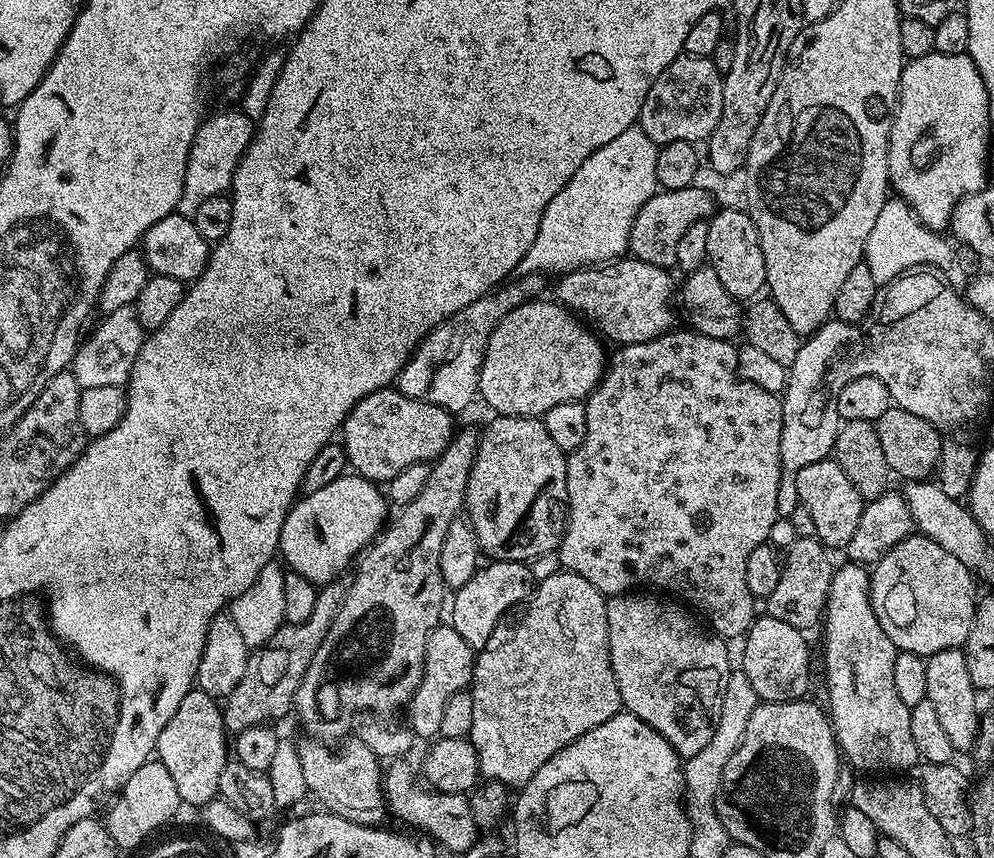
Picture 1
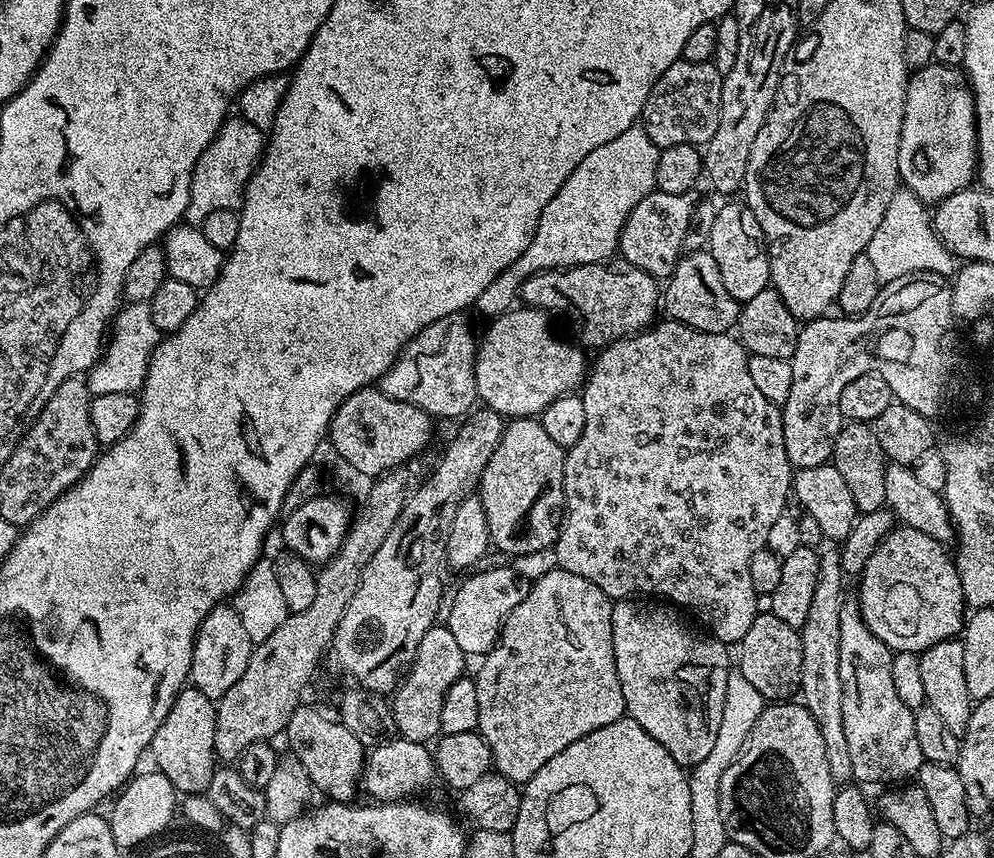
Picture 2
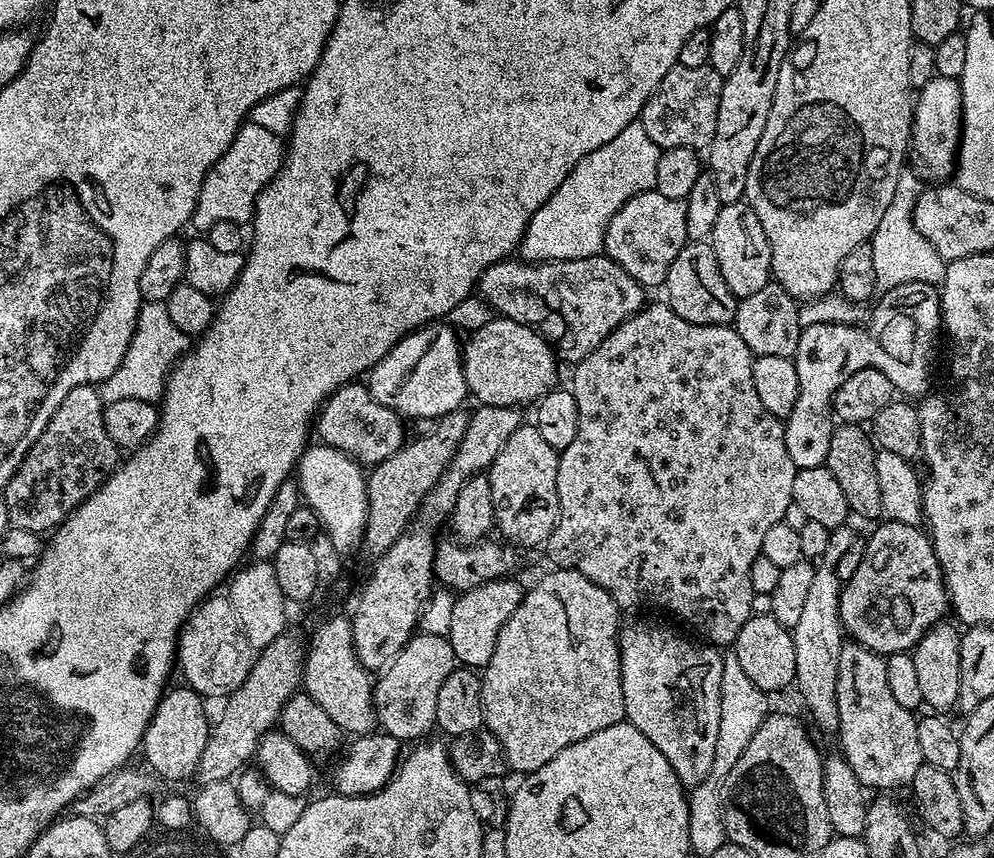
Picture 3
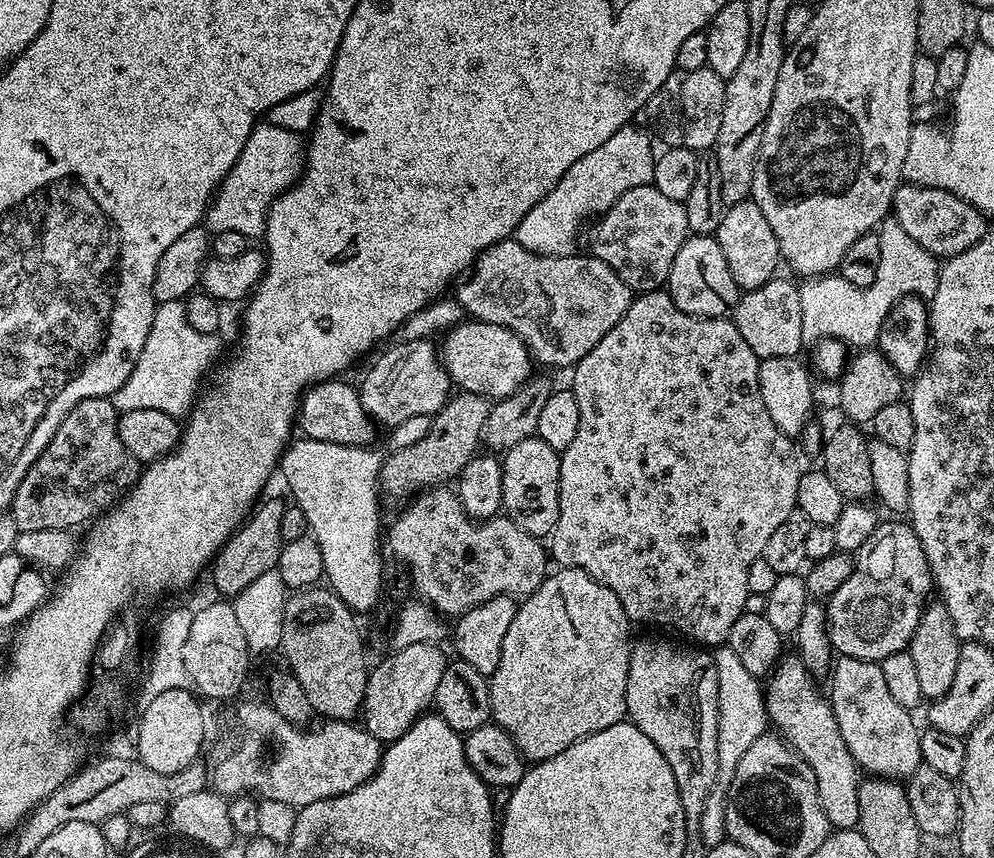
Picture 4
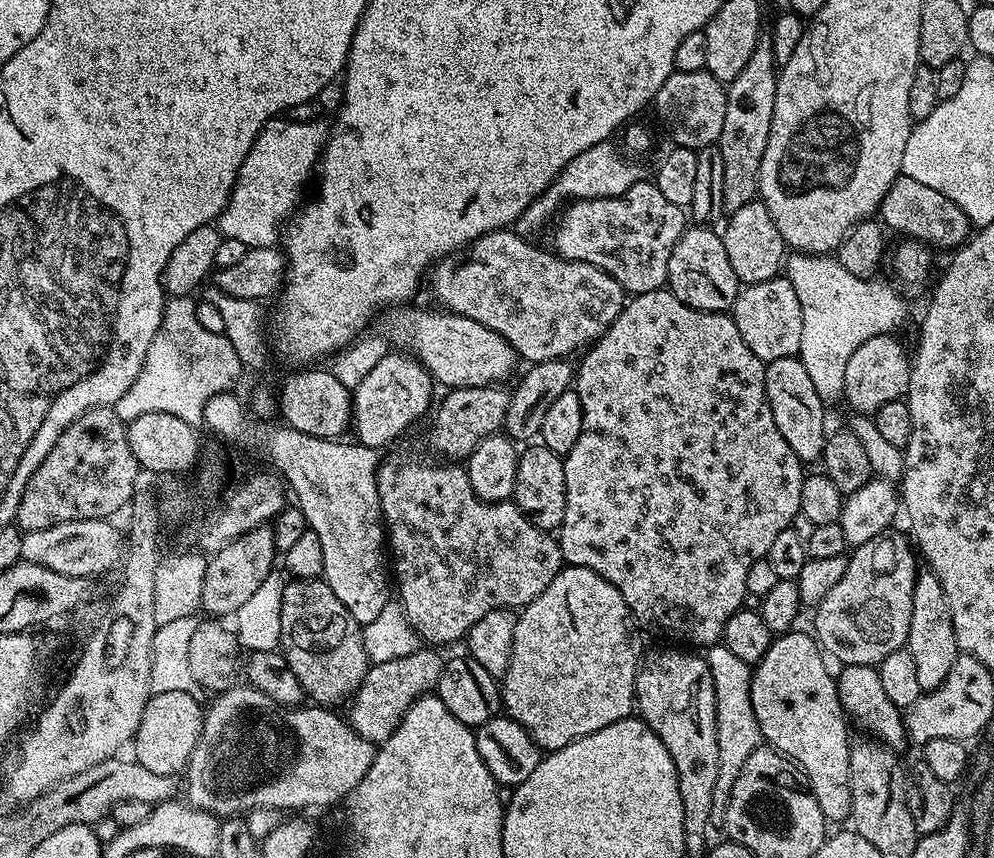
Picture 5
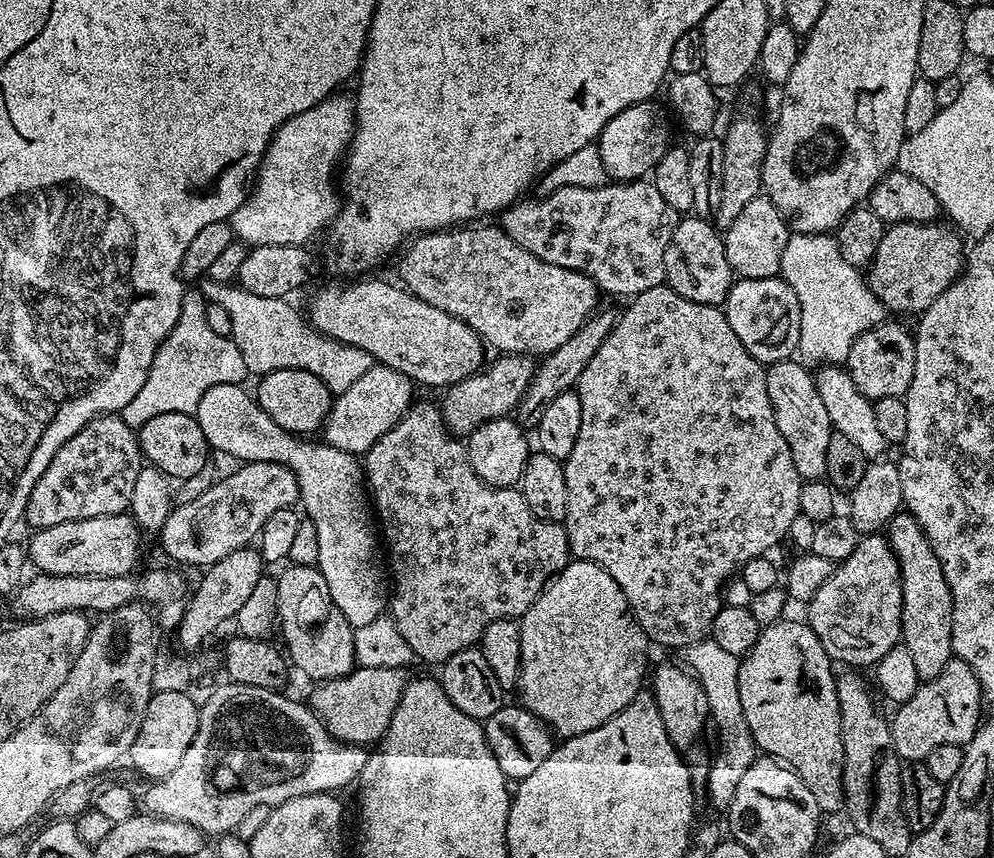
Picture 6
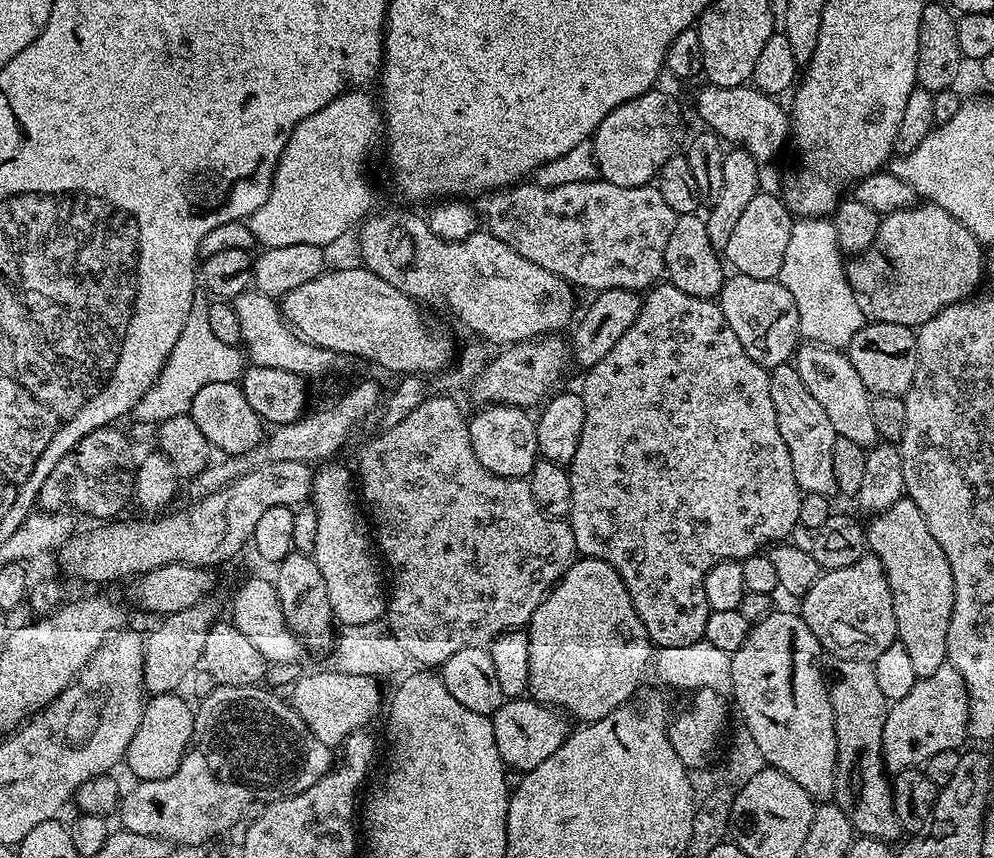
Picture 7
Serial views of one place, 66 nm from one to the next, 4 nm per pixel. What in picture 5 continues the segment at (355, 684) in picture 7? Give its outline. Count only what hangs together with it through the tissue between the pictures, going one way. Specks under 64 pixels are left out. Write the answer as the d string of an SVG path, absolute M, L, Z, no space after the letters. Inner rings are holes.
M421 646L415 652L406 654L406 658L393 658L391 662L372 664L350 697L352 709L346 712L346 719L352 729L371 744L385 744L414 701L420 696L429 695L435 689L445 665L445 661L440 660L436 652L439 651Z

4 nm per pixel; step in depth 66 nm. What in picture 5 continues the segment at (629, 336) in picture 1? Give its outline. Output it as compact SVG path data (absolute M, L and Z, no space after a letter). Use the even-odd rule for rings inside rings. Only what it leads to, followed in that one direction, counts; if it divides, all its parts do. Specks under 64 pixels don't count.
M501 230L479 236L467 248L449 252L436 261L430 269L432 292L449 312L474 318L482 322L494 334L502 334L521 361L532 364L547 360L563 360L575 357L575 352L587 349L609 328L624 309L624 288L610 274L586 262L564 260L547 247L535 248L531 239L520 236L514 230Z

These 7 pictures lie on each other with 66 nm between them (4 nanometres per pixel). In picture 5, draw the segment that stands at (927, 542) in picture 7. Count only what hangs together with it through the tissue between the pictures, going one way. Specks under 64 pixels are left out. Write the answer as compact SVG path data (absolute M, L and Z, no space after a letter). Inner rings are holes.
M931 570L921 571L916 577L913 613L906 646L914 657L921 693L933 692L938 686L942 686L942 682L946 682L946 674L950 674L950 666L954 666L957 656L961 655L958 642L954 638L954 622L950 614L950 602L946 602L946 590L942 590L942 582L938 582Z

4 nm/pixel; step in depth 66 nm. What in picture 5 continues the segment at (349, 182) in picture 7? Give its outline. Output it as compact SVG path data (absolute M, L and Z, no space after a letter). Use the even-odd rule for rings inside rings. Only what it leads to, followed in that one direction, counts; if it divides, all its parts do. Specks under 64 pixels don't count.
M288 118L265 124L238 170L230 198L218 217L220 234L225 240L238 238L247 248L273 247L281 239L286 221L297 211L308 179L313 179L317 171L329 125L320 120L284 119Z

